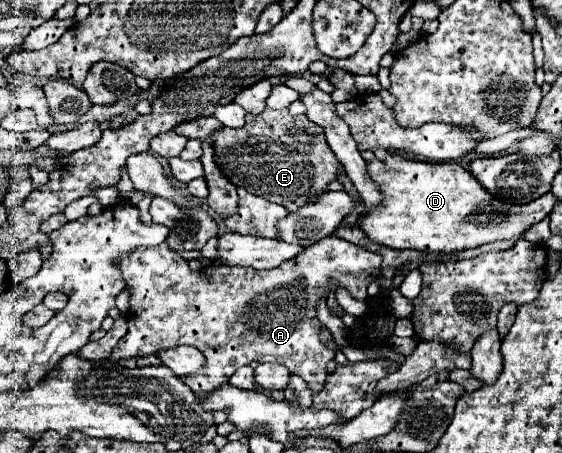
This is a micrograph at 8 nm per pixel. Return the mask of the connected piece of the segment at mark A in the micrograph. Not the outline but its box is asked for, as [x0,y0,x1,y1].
[109,236,381,394]

